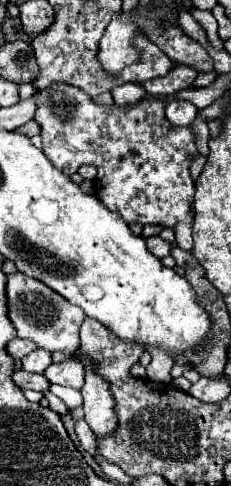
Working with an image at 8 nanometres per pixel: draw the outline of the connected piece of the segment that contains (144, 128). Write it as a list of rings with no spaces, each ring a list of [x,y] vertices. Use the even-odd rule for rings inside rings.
[[[52,85],[48,91],[36,91],[38,109],[34,119],[42,125],[42,151],[62,173],[76,173],[84,163],[96,165],[96,189],[104,207],[122,215],[126,223],[152,223],[174,231],[178,247],[184,251],[192,249],[192,203],[194,203],[194,181],[190,177],[190,157],[196,153],[194,133],[190,127],[176,127],[164,115],[164,103],[142,101],[138,107],[124,111],[118,105],[104,107],[92,103],[92,99],[72,85]]]

